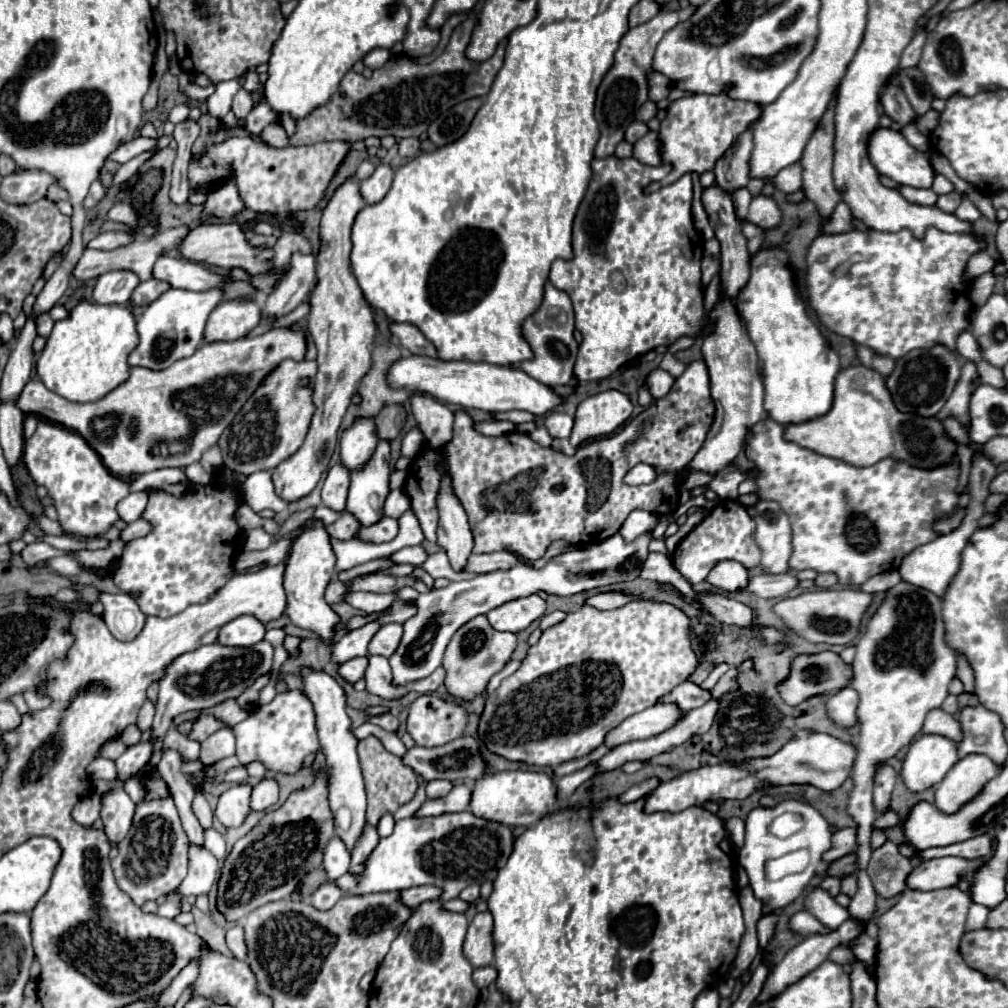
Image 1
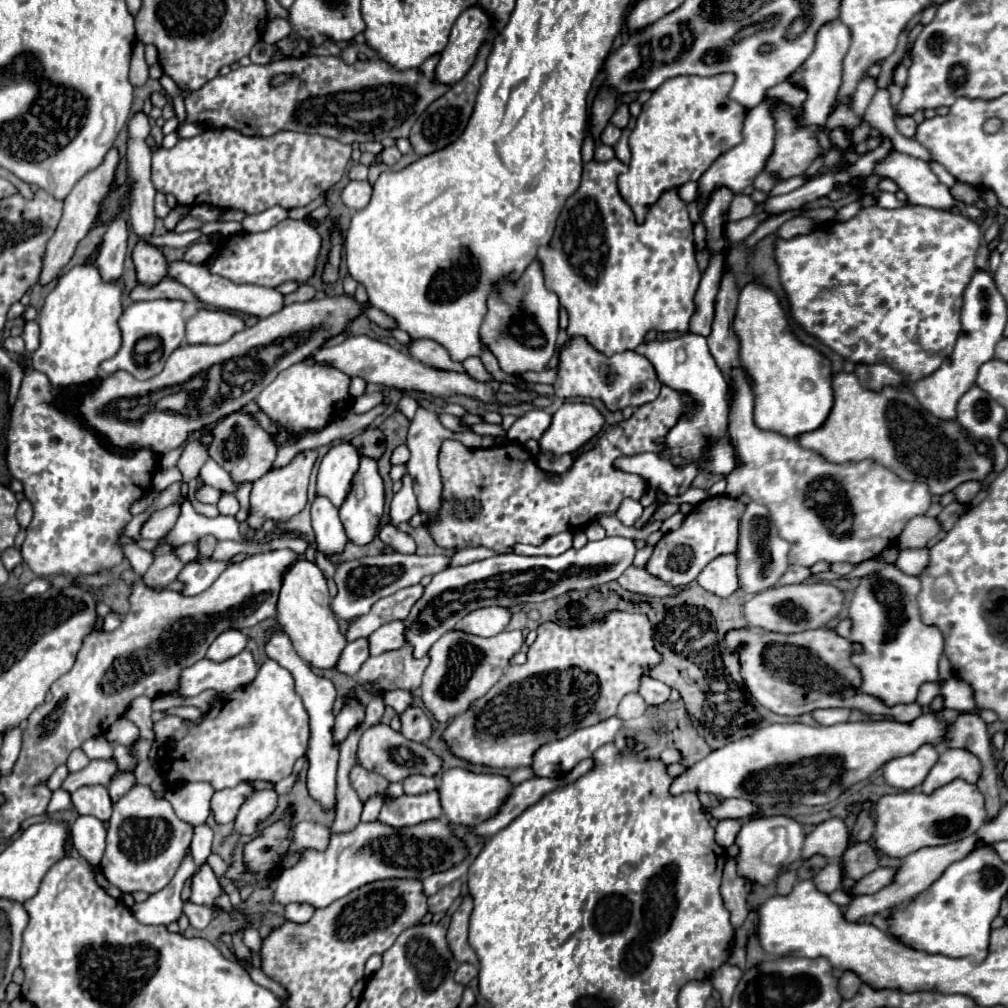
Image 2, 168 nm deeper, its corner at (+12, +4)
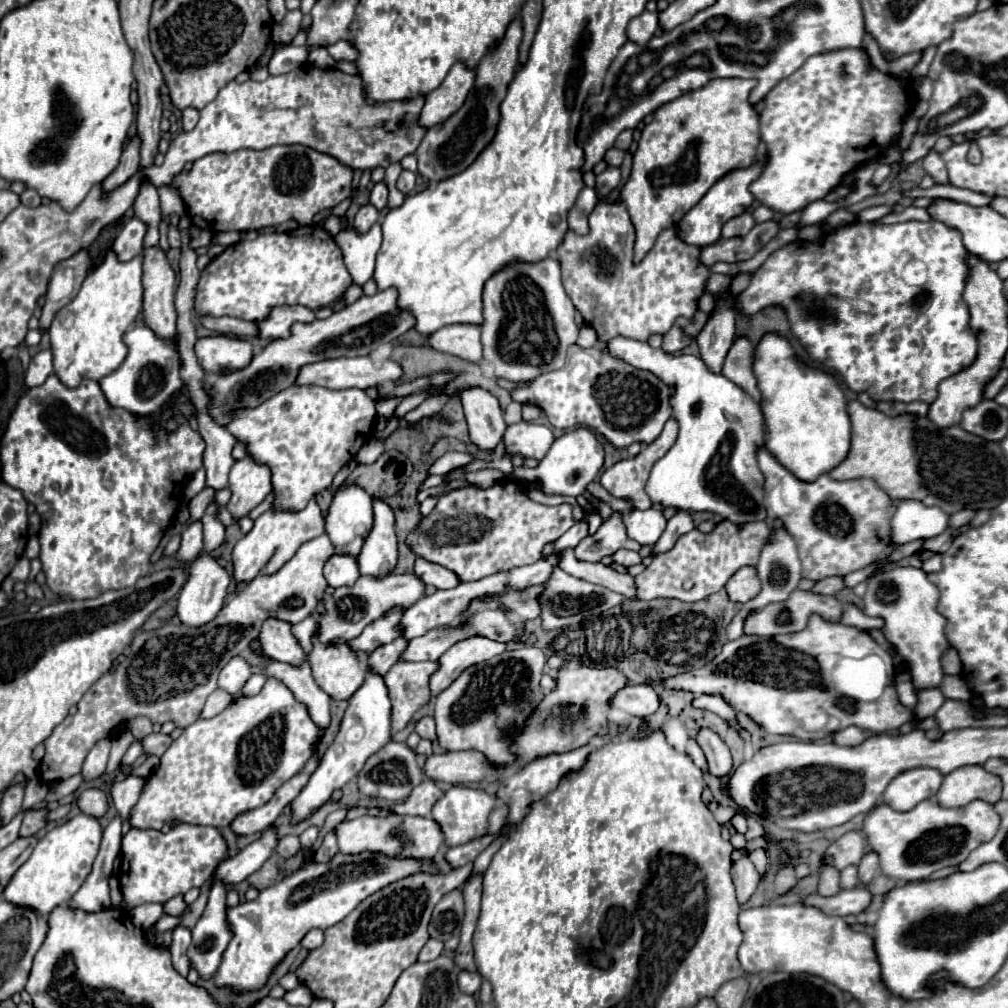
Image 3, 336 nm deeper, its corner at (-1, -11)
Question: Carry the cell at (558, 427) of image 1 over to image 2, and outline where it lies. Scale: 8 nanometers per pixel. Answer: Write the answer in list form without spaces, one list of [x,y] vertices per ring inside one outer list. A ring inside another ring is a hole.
[[[532,409],[520,419],[514,421],[514,425],[508,429],[508,439],[510,441],[528,441],[528,439],[540,439],[544,431],[550,427],[552,415],[542,411],[542,409]]]

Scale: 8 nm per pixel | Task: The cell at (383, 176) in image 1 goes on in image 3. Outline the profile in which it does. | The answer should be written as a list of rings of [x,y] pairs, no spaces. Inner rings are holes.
[[[367,204],[367,206],[363,206],[363,208],[357,212],[355,222],[353,222],[353,228],[355,228],[357,234],[365,234],[377,220],[379,220],[379,212],[377,212],[371,204]]]

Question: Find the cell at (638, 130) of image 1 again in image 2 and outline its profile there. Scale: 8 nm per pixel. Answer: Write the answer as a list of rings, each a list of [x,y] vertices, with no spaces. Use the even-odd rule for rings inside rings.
[[[610,123],[608,129],[604,129],[604,133],[600,135],[600,141],[606,143],[606,145],[616,145],[616,141],[620,139],[620,135],[622,135],[622,129]]]

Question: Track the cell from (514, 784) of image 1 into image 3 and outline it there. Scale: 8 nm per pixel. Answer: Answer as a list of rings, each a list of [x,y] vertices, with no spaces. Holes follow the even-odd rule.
[[[453,786],[449,792],[445,792],[443,798],[439,798],[431,810],[431,818],[437,822],[437,826],[441,828],[443,836],[445,836],[445,844],[451,846],[459,846],[459,844],[467,844],[475,838],[481,838],[485,834],[485,824],[489,818],[489,812],[495,806],[495,796],[489,796],[483,790],[473,790],[473,788],[465,788],[465,786]]]

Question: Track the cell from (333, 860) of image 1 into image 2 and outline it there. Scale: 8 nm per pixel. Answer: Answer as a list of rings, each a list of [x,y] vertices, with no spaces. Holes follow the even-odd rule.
[[[316,821],[296,823],[294,833],[296,833],[294,845],[298,851],[306,851],[306,849],[324,851],[328,847],[328,841],[330,841],[330,829],[322,823],[316,823]]]

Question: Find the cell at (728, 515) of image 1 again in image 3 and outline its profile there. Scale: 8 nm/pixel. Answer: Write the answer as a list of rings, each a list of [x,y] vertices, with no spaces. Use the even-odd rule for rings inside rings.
[[[723,520],[711,534],[703,534],[697,528],[677,540],[675,548],[655,556],[651,564],[635,576],[635,600],[653,598],[677,598],[683,602],[697,602],[705,596],[719,592],[727,580],[743,566],[755,566],[763,546],[769,542],[771,528],[765,522],[749,522],[745,528],[733,528]]]

